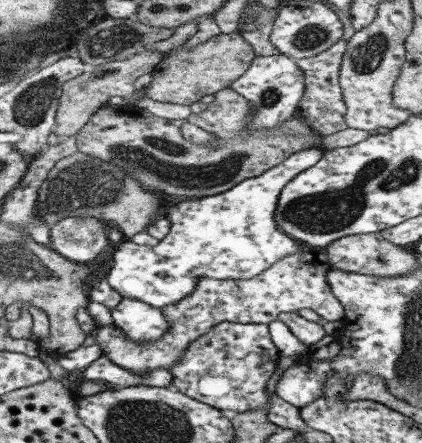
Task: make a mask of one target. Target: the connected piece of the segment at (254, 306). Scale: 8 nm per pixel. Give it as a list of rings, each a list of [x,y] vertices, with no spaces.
[[[300,240],[295,241],[300,253],[278,260],[278,263],[260,275],[248,280],[198,279],[197,287],[185,299],[159,308],[166,321],[170,323],[170,330],[160,339],[144,343],[134,342],[112,323],[97,329],[96,345],[101,348],[102,355],[107,356],[114,364],[135,373],[145,373],[156,368],[169,370],[169,366],[183,359],[183,352],[193,340],[205,335],[222,322],[269,325],[270,322],[278,320],[281,314],[296,314],[300,309],[312,309],[325,322],[341,323],[345,316],[344,307],[333,295],[326,280],[327,272],[332,269],[326,248],[310,246]]]

